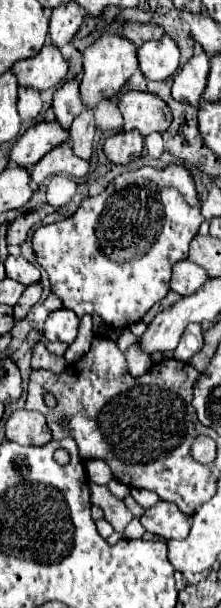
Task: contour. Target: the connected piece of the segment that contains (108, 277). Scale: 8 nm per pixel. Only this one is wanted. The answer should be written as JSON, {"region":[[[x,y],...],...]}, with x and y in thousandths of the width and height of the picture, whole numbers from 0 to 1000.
{"region":[[[769,270],[733,280],[643,273],[516,293],[452,322],[380,326],[362,342],[281,365],[163,375],[145,408],[163,431],[217,447],[235,480],[290,497],[299,507],[335,510],[353,523],[434,513],[489,539],[525,543],[624,530],[760,484],[778,438],[851,424],[851,405],[896,385],[914,362],[905,329],[851,276],[814,270]]]}

